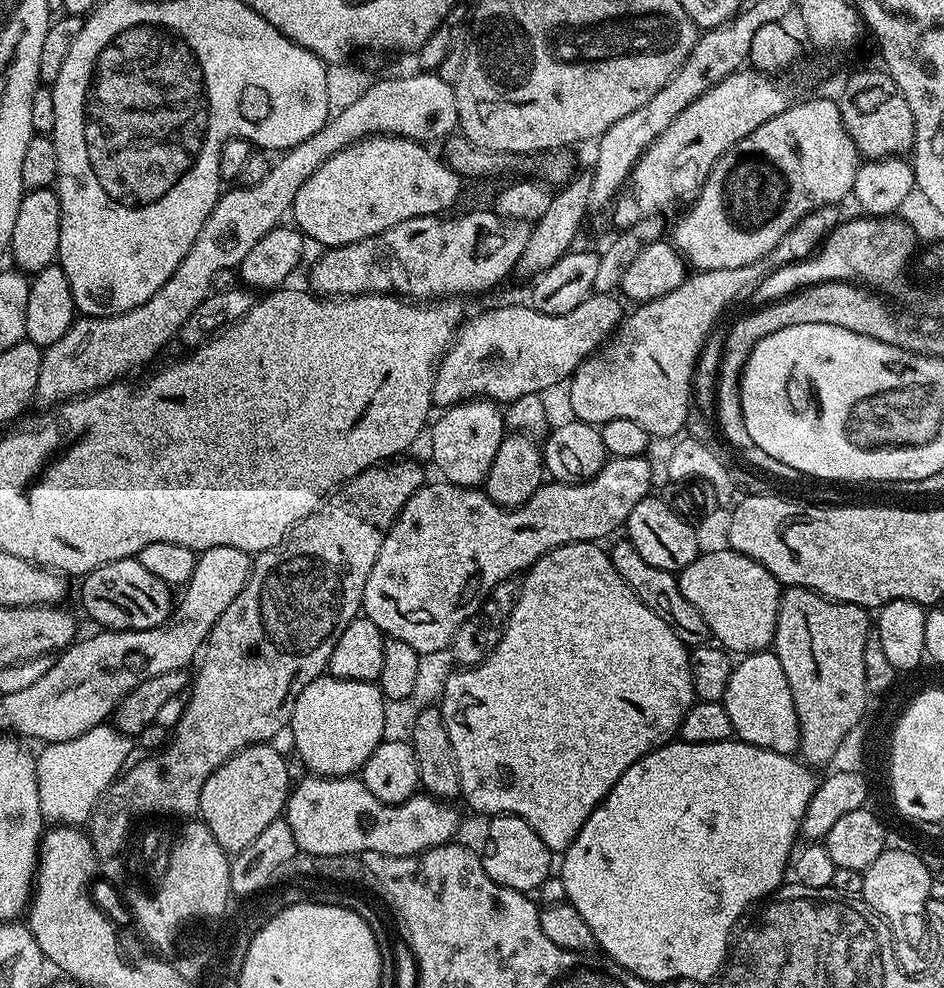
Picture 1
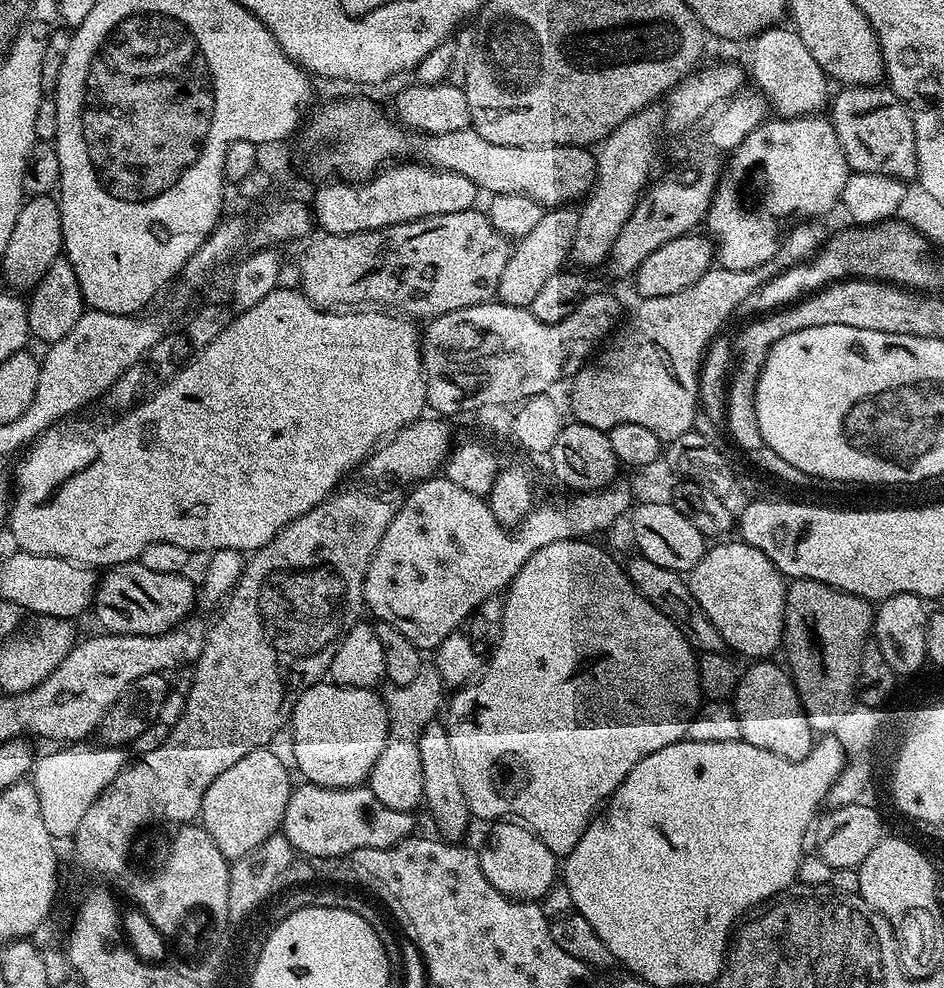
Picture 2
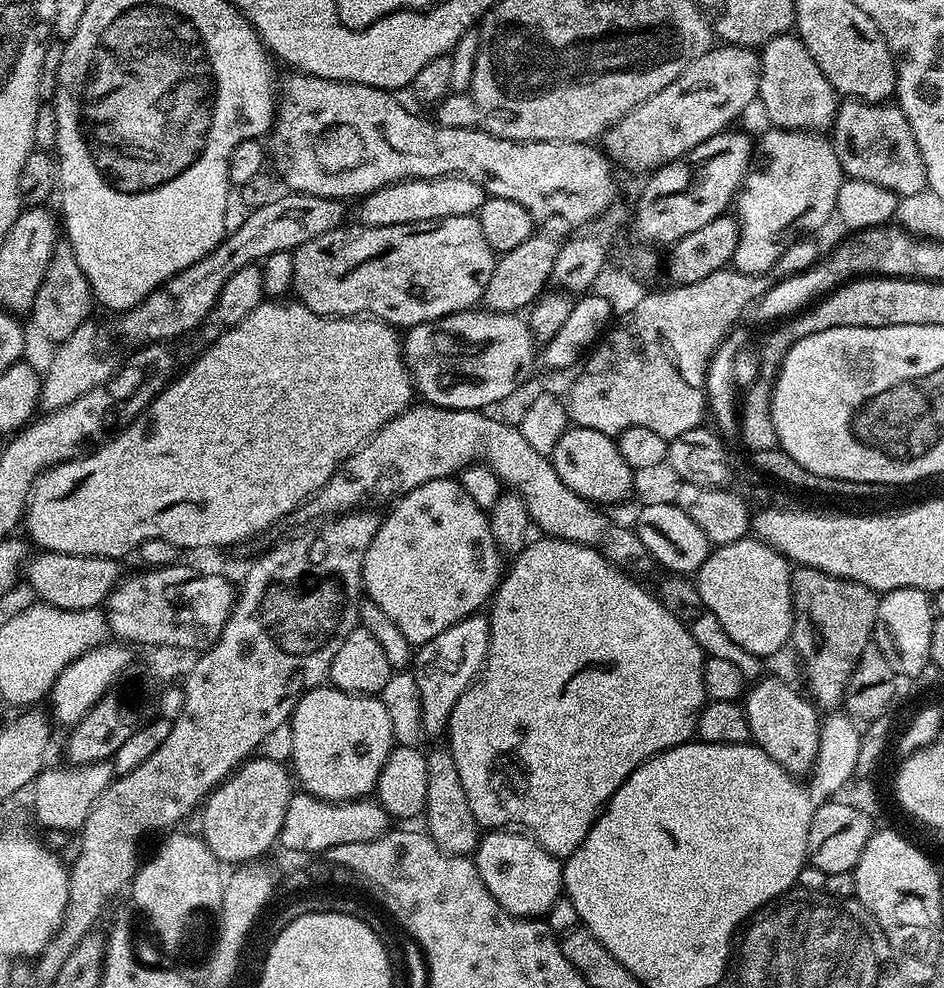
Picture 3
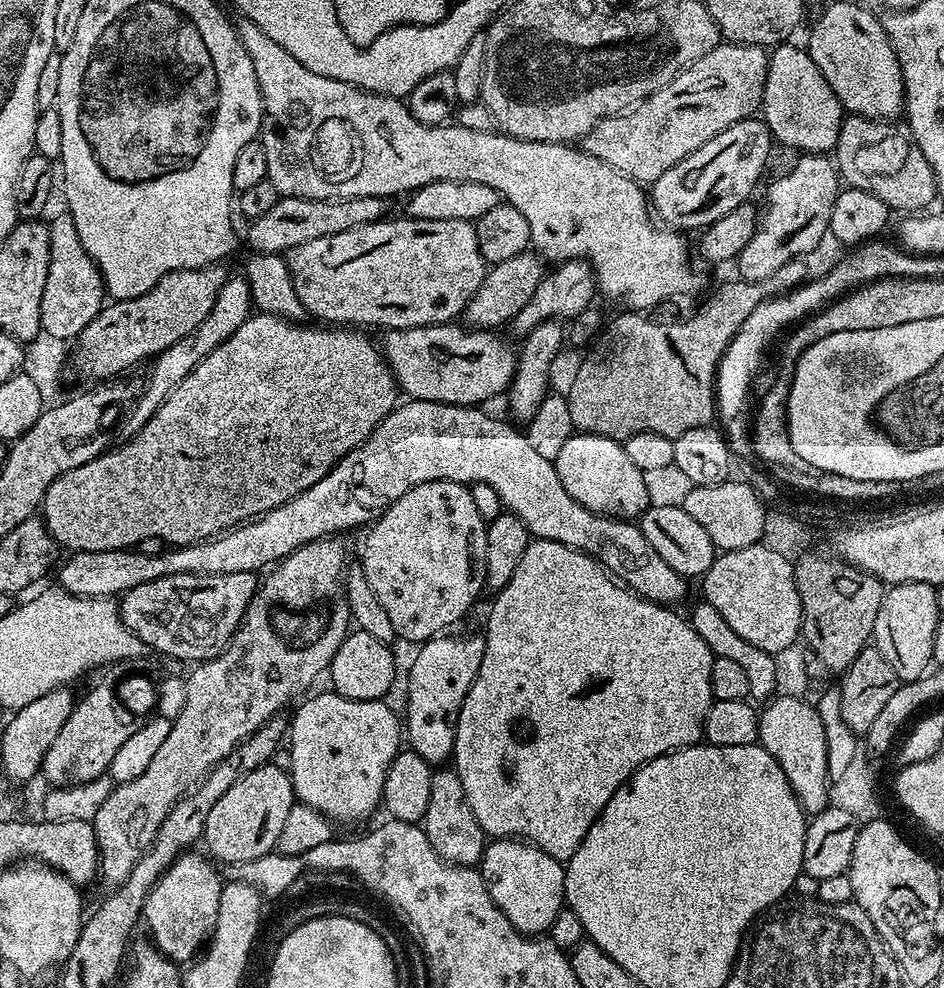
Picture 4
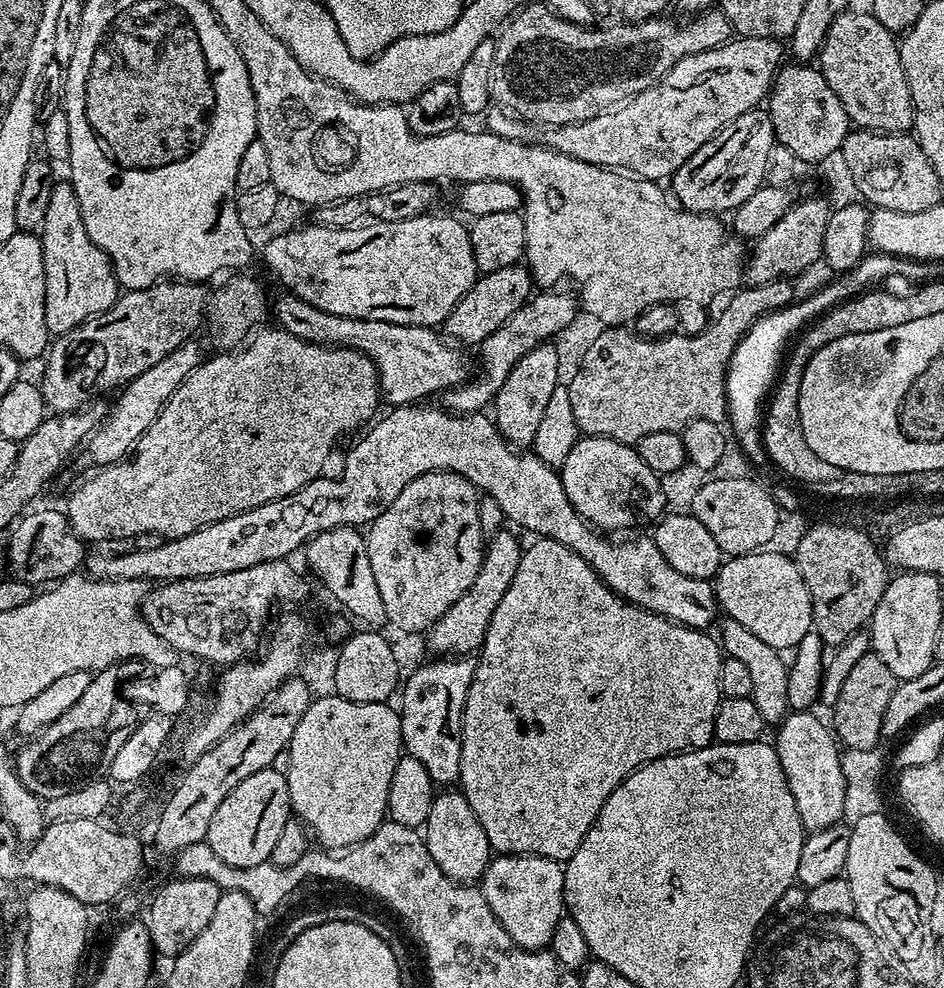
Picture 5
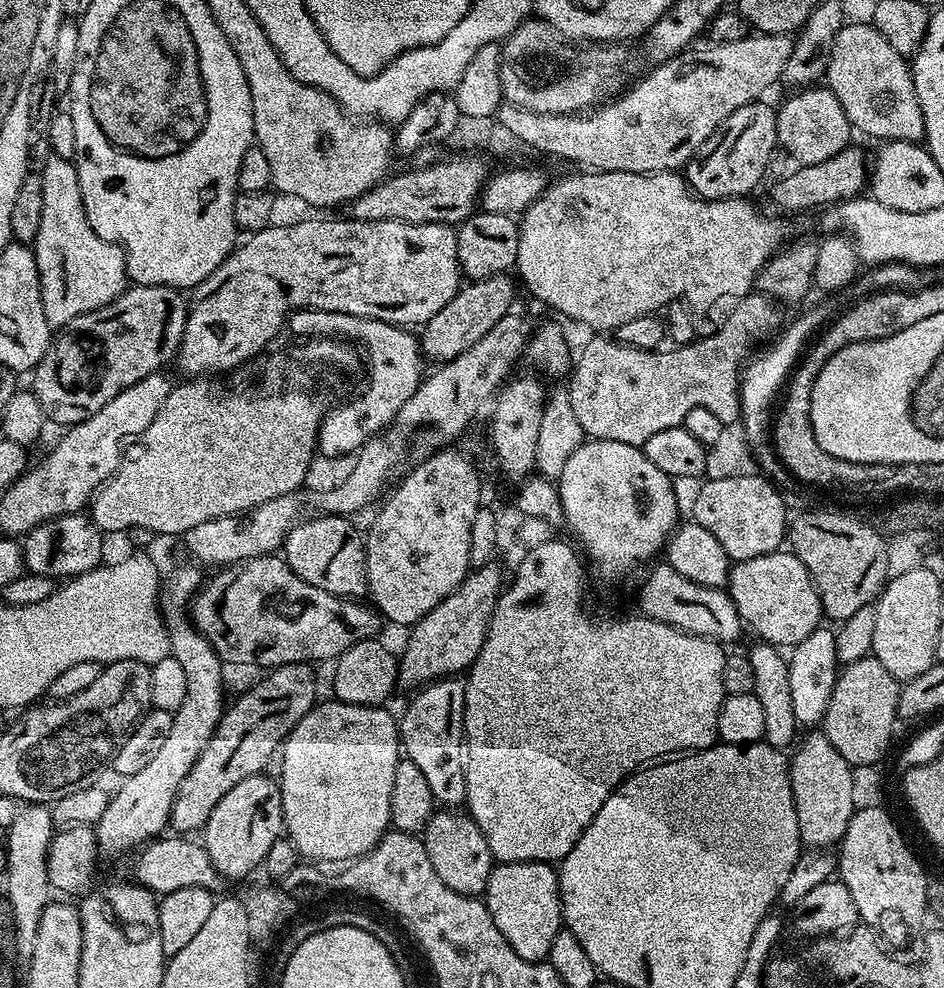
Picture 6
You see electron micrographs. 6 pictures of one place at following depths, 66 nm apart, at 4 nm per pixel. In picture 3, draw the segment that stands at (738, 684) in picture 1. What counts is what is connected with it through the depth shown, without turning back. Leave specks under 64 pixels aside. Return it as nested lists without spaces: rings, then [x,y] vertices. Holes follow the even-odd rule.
[[[767,676],[755,681],[742,700],[751,743],[793,776],[807,777],[816,764],[820,745],[821,713],[803,691],[795,692],[786,681],[779,680],[776,676]]]

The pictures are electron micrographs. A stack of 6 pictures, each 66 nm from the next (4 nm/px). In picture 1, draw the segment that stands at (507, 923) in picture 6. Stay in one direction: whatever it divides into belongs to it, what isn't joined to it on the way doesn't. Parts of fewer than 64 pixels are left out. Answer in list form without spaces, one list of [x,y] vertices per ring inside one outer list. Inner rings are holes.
[[[493,816],[487,823],[488,833],[484,836],[484,852],[479,853],[486,874],[490,874],[490,878],[494,878],[494,882],[498,882],[510,890],[518,890],[525,894],[535,893],[553,871],[554,853],[522,818]]]

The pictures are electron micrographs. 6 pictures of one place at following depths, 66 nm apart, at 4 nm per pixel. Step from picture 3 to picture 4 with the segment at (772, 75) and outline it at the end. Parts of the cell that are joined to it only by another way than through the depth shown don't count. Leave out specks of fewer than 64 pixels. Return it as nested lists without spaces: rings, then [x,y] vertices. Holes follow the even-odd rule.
[[[785,42],[771,49],[762,101],[762,119],[777,145],[797,148],[795,151],[800,154],[828,154],[836,147],[846,113],[834,90],[830,90],[830,82],[822,78],[822,70],[814,66],[810,54],[803,47],[795,48],[794,45]]]

